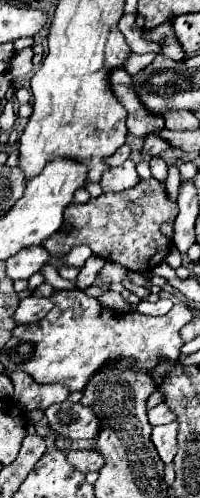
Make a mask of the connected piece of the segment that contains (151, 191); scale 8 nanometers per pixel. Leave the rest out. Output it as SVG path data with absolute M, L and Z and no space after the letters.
M154 177L140 181L136 187L120 193L102 193L90 199L86 205L72 203L64 211L64 225L70 223L70 233L54 233L46 239L44 249L52 257L62 257L72 251L74 245L88 245L96 257L120 263L128 271L150 271L164 261L172 249L170 239L160 233L164 221L174 221L178 215L178 205L168 201L166 187Z

